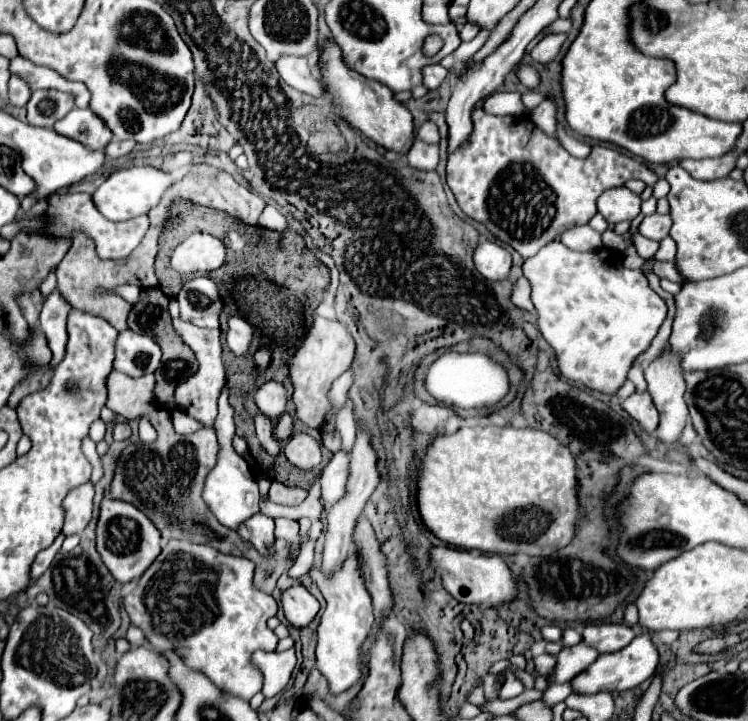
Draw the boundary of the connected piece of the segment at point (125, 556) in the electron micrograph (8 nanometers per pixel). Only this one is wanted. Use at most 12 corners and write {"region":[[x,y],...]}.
{"region":[[101,501],[97,551],[119,583],[161,551],[155,525],[131,503]]}

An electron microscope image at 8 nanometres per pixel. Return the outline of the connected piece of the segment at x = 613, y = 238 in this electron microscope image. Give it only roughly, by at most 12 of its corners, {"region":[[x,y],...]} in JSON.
{"region":[[607,229],[605,247],[625,251],[632,244],[629,230],[622,236]]}

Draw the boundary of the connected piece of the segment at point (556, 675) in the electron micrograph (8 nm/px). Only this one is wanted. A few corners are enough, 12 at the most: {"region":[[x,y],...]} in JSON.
{"region":[[585,643],[555,657],[547,683],[569,683],[597,659]]}

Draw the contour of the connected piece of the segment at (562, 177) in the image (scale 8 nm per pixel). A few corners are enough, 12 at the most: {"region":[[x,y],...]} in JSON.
{"region":[[473,111],[449,153],[461,211],[525,259],[597,197],[657,175],[611,147],[569,155],[529,119]]}

